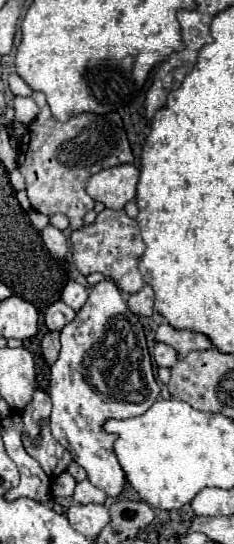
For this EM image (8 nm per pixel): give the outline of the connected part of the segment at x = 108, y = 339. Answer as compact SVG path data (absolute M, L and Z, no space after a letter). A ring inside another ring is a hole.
M103 280L93 286L87 302L61 330L61 352L51 366L49 394L53 402L53 436L85 468L91 484L105 490L111 498L119 496L125 488L125 474L113 452L113 436L103 432L101 426L109 418L131 418L147 412L159 396L159 386L153 378L143 326L127 308L113 280ZM85 362L95 362L95 374L89 372L91 366L85 366Z

